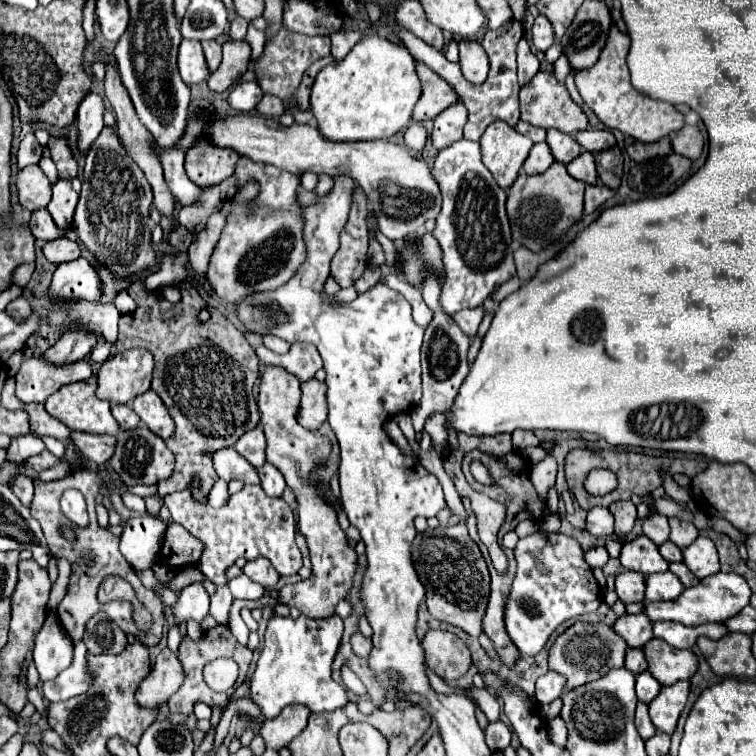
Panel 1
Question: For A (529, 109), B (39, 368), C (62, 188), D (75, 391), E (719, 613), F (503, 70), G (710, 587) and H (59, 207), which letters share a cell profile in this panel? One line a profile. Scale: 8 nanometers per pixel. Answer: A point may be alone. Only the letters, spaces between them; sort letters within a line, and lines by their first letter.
A
B
C H
D
E G
F

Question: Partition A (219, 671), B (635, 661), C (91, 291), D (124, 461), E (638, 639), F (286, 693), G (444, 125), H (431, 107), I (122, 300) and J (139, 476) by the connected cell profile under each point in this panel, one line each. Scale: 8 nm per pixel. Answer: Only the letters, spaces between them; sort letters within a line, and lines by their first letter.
A
B
C
D J
E
F
G
H
I

